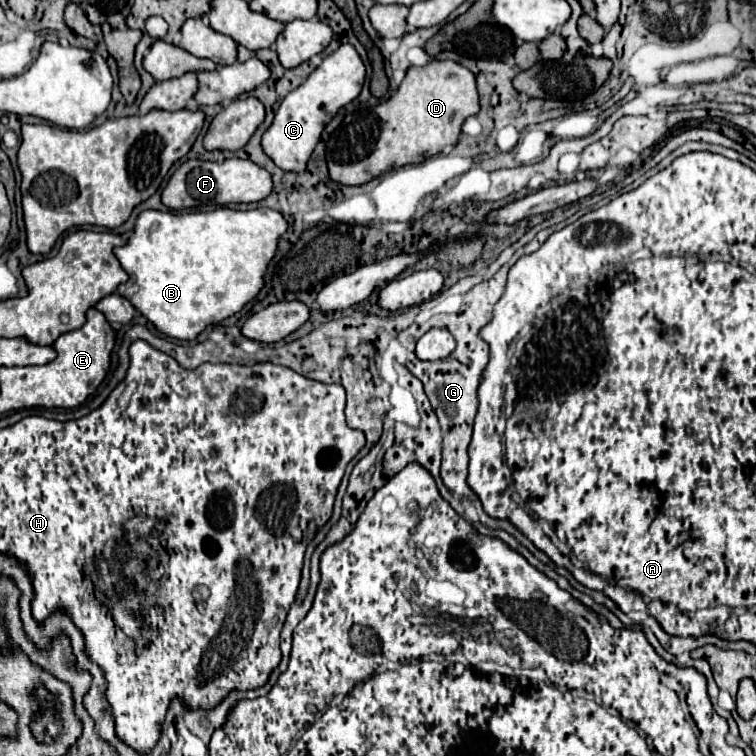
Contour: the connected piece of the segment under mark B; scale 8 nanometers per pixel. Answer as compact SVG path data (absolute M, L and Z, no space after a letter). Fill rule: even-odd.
M218 206L210 211L143 211L137 217L133 237L125 247L117 247L115 255L121 267L127 271L129 281L117 289L119 295L129 299L137 311L141 311L161 333L191 341L205 331L207 325L215 325L235 313L239 313L251 299L259 295L265 285L265 273L271 259L277 253L279 239L287 233L285 217L275 209L258 207L251 211L233 211Z

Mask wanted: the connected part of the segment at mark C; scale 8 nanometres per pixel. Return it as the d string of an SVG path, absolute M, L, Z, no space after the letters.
M349 43L341 45L335 53L327 55L297 89L293 89L279 105L273 125L265 131L261 139L261 147L267 157L273 159L273 163L291 173L305 173L307 161L319 143L319 137L325 129L325 125L335 117L335 113L351 103L355 97L359 97L361 87L365 81L365 65L357 53L357 49Z

